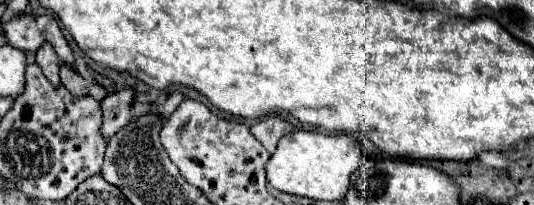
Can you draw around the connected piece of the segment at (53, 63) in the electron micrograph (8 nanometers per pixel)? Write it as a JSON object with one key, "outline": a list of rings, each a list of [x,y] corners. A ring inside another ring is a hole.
{"outline":[[[46,42],[40,52],[36,52],[36,64],[42,68],[44,76],[54,84],[54,86],[60,86],[60,76],[58,76],[58,70],[60,70],[60,60],[54,52],[54,48]]]}

